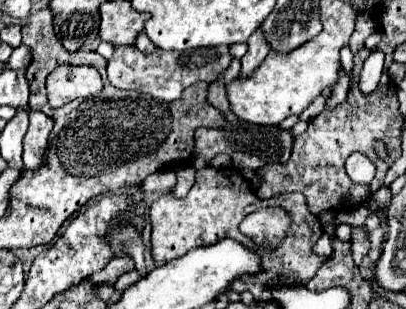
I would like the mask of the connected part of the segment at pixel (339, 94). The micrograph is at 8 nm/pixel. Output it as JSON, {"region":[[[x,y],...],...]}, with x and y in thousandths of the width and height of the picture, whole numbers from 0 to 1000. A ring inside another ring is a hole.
{"region":[[[842,230],[842,262],[833,262],[833,275],[823,282],[818,314],[803,327],[803,353],[833,346],[842,327],[852,327],[852,314],[857,314],[857,249],[852,249],[852,236]]]}

